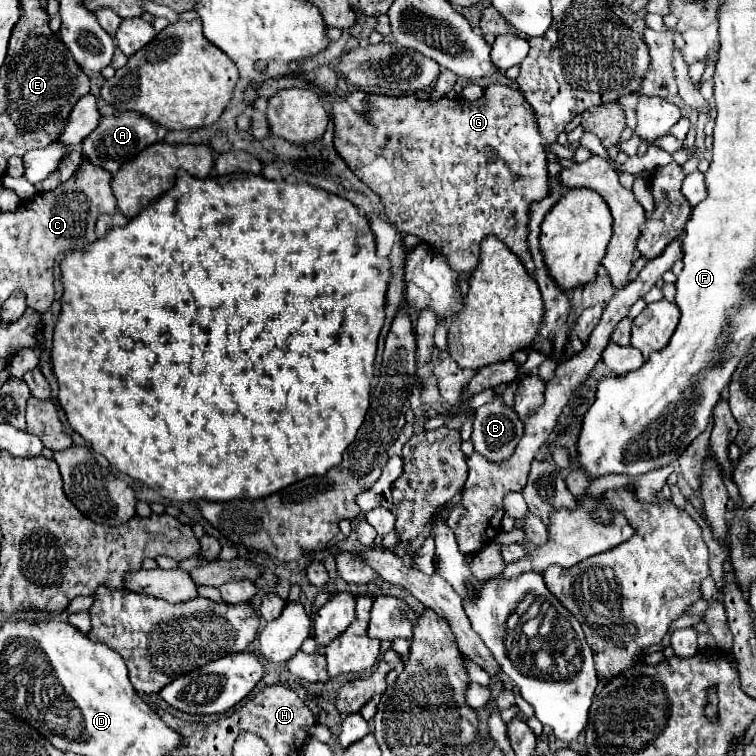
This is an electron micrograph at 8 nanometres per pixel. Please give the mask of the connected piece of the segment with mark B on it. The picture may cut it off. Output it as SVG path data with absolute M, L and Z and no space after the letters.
M496 398L474 412L474 450L492 462L510 458L522 434L522 420L514 414L514 408L502 404L502 398Z

